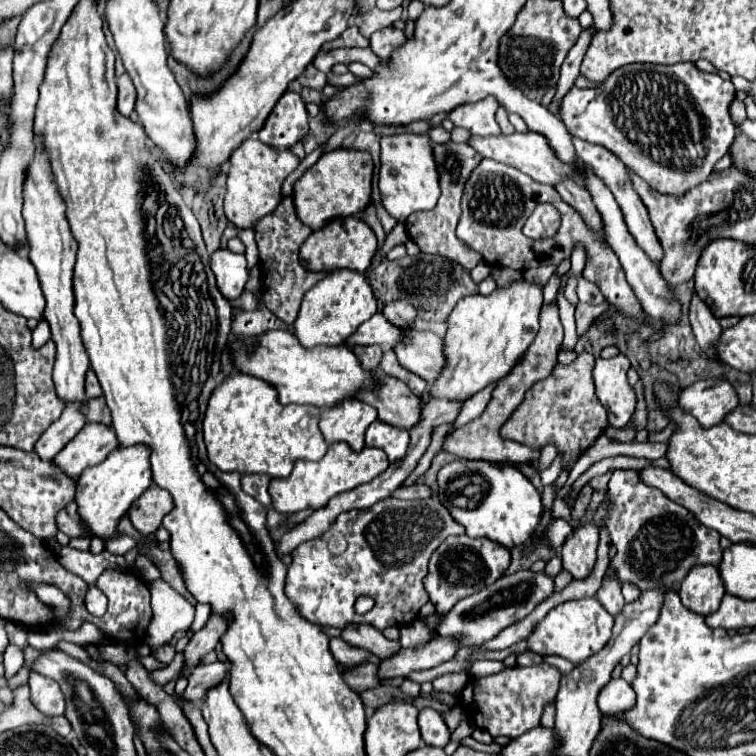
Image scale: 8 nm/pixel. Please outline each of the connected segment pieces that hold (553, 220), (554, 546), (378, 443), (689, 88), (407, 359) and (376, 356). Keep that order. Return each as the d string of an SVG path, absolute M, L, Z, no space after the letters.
M542 203L534 209L522 231L530 239L544 239L552 237L558 231L558 227L560 227L560 211L550 203Z
M554 519L552 523L550 523L550 527L548 527L548 535L546 535L546 541L548 541L548 545L550 545L550 549L552 551L558 551L560 547L562 547L562 543L566 541L566 537L570 535L570 531L572 531L572 527L570 527L570 523L568 521L564 521L564 519Z
M376 419L366 431L366 445L382 449L388 455L388 461L394 463L402 459L402 455L406 455L408 431Z
M636 63L614 71L598 89L572 87L560 101L560 119L574 137L612 151L654 191L680 197L706 181L716 161L728 153L736 135L736 127L728 113L734 95L736 89L732 81L726 81L714 73L704 73L694 63L676 63L666 67Z
M412 329L404 331L400 343L394 345L394 353L398 357L398 363L422 377L426 383L434 383L438 377L438 371L442 371L442 339L424 329Z
M370 345L370 347L354 347L352 351L354 351L354 355L358 355L362 367L368 369L368 371L378 369L380 359L382 359L382 353L384 353L384 349L378 347L378 345Z

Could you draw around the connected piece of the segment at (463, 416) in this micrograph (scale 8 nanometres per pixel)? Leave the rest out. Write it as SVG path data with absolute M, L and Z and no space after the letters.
M482 391L482 395L474 395L474 399L466 401L464 407L460 409L456 421L452 423L452 429L458 429L458 427L470 423L472 419L476 419L484 411L484 407L486 407L488 401L490 401L490 391Z

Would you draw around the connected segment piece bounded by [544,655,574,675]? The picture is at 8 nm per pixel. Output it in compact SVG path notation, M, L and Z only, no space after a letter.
M544 655L544 663L555 666L563 675L570 673L574 668L570 661L556 655Z

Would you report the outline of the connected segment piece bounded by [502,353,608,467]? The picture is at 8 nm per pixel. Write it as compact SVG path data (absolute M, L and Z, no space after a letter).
M582 353L572 365L556 365L552 375L526 391L524 403L504 423L502 437L524 443L528 447L546 447L554 443L564 453L564 467L574 465L576 459L606 431L606 409L594 393L594 355Z

